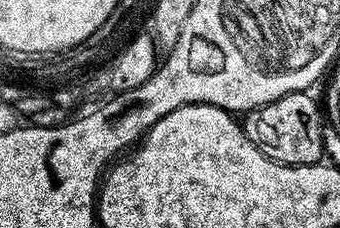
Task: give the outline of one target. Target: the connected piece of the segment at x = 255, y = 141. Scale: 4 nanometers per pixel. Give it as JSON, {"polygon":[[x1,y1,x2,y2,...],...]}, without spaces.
{"polygon":[[306,91,285,95,254,111,247,111,244,115,244,130,248,141,252,141,252,145,256,145,256,149,260,149,260,153,268,158,292,167,303,167,323,158,323,126,324,115,319,100,317,103]]}

